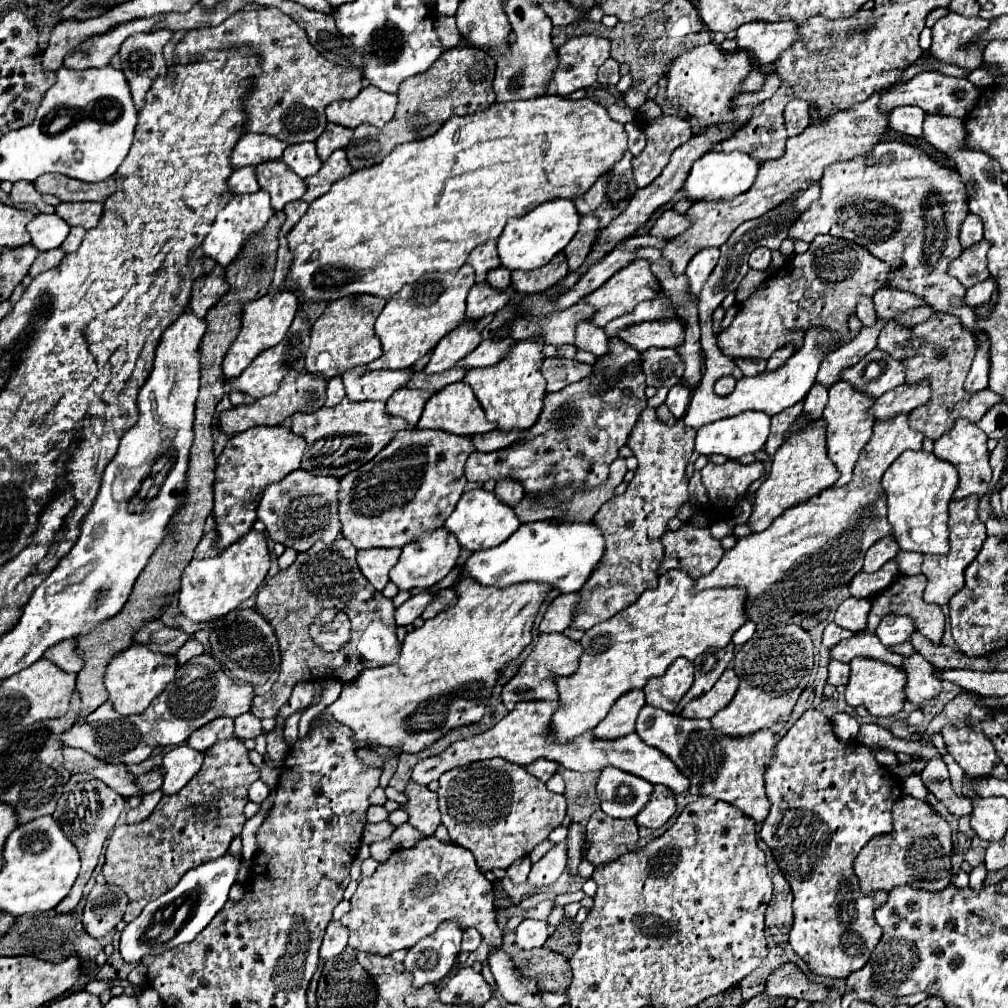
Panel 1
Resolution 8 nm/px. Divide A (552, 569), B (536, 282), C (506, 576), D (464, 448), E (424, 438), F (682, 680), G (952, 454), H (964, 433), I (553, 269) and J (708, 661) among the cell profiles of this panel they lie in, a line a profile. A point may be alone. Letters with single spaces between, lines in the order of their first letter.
A C
B I
D E
F
G H
J

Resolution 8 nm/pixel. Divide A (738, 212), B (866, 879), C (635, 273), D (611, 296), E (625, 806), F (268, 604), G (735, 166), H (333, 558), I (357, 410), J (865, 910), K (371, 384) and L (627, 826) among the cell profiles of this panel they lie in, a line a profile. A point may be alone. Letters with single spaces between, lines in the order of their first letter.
A
B
C D
E
F H
G
I
J
K
L

